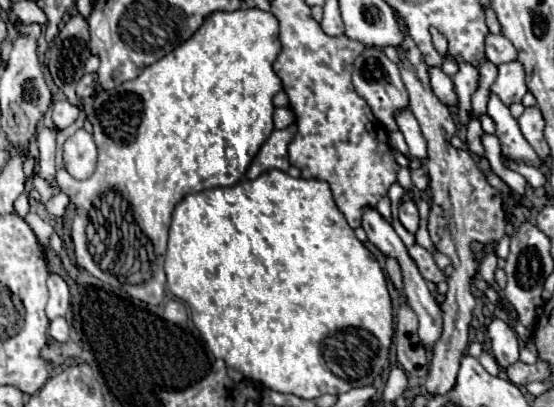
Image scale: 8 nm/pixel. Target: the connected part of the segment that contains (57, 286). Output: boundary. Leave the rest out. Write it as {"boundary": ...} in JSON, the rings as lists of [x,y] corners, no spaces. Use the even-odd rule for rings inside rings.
{"boundary":[[[50,273],[48,289],[50,289],[50,299],[48,299],[48,305],[46,305],[48,319],[67,315],[71,308],[71,294],[66,281],[62,277],[58,277],[56,273]]]}

